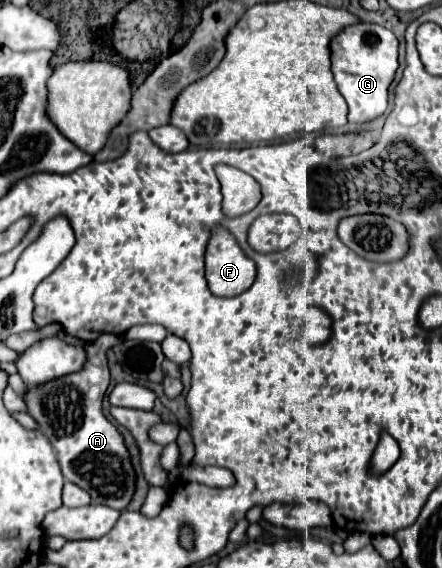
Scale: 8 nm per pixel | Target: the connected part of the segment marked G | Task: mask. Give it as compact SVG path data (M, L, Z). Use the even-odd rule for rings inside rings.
M358 22L342 28L330 42L332 74L350 108L350 122L368 122L388 106L388 86L398 68L398 40L380 24Z

